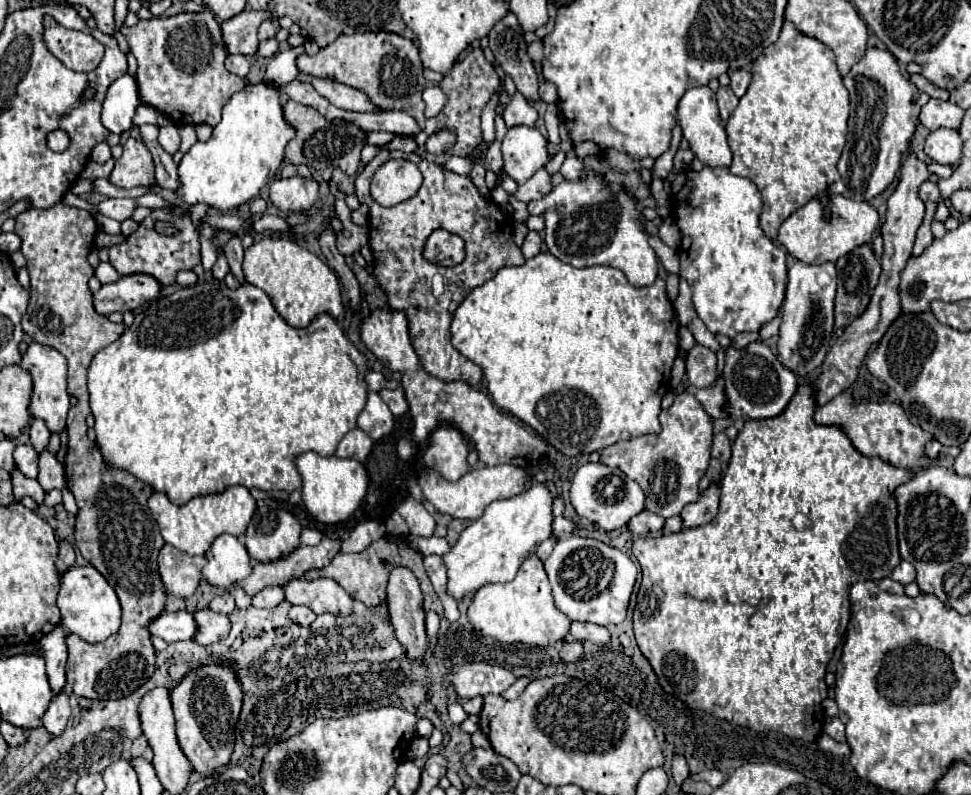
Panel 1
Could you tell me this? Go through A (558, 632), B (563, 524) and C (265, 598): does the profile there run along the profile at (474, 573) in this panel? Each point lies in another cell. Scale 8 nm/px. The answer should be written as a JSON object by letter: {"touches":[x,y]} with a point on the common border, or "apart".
{"A":{"touches":[505,581]},"B":{"touches":[552,524]},"C":"apart"}

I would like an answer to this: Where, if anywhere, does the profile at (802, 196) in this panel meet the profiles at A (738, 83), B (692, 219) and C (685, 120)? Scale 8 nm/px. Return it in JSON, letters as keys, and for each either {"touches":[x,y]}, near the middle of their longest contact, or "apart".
{"A":{"touches":[748,84]},"B":{"touches":[761,201]},"C":{"touches":[729,145]}}

